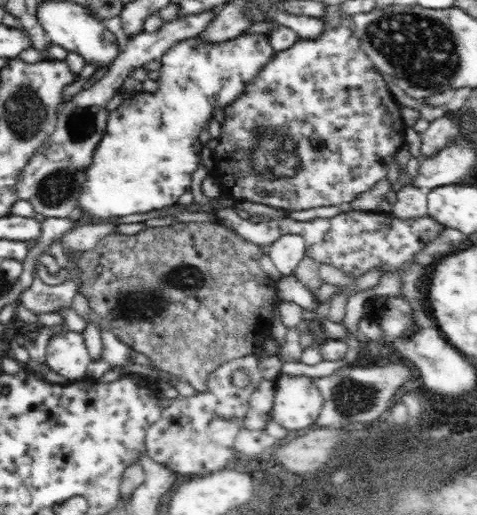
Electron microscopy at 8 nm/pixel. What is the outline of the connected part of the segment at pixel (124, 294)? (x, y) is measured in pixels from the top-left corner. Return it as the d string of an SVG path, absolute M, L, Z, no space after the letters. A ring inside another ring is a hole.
M175 221L169 226L147 227L147 229L133 235L118 232L111 233L99 240L91 250L83 252L78 264L78 268L82 273L82 282L77 288L78 292L87 298L89 306L104 320L104 323L108 326L108 330L118 341L145 355L158 370L182 378L183 381L189 382L199 393L206 392L208 391L206 379L213 370L231 359L243 358L246 355L260 356L264 349L264 343L271 336L272 316L276 310L278 299L276 281L263 272L259 264L261 256L265 256L265 253L267 253L266 249L255 245L255 243L251 243L251 241L247 241L247 239L243 239L241 235L235 233L233 229L222 225L219 221L217 223ZM175 266L177 266L177 272L183 272L183 276L167 276L167 272L173 272Z

